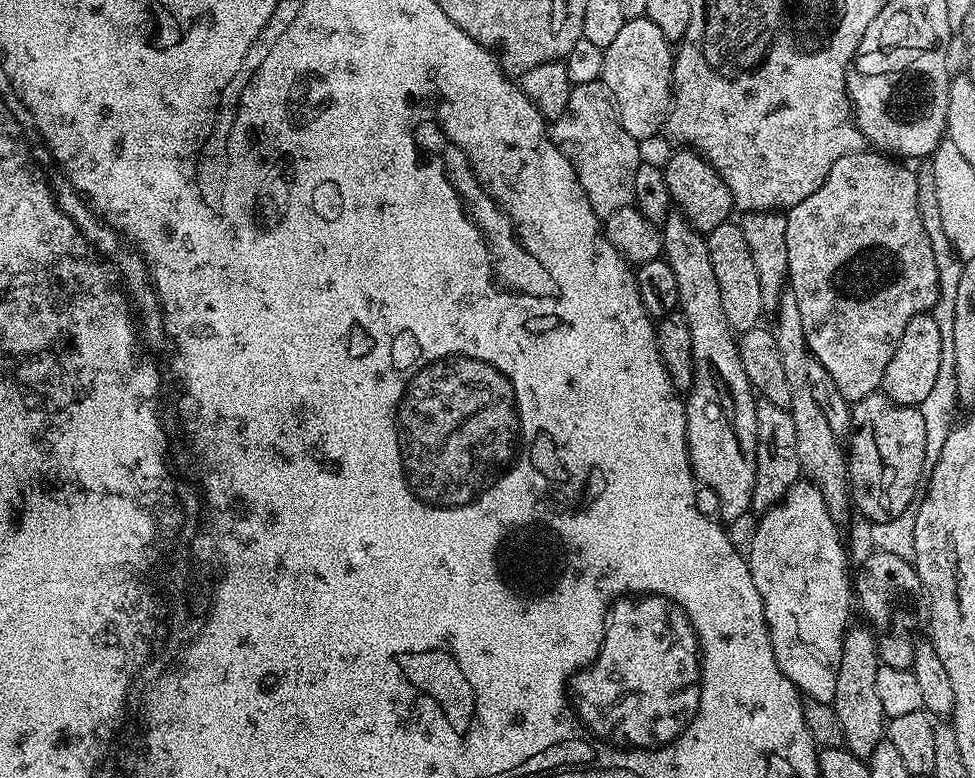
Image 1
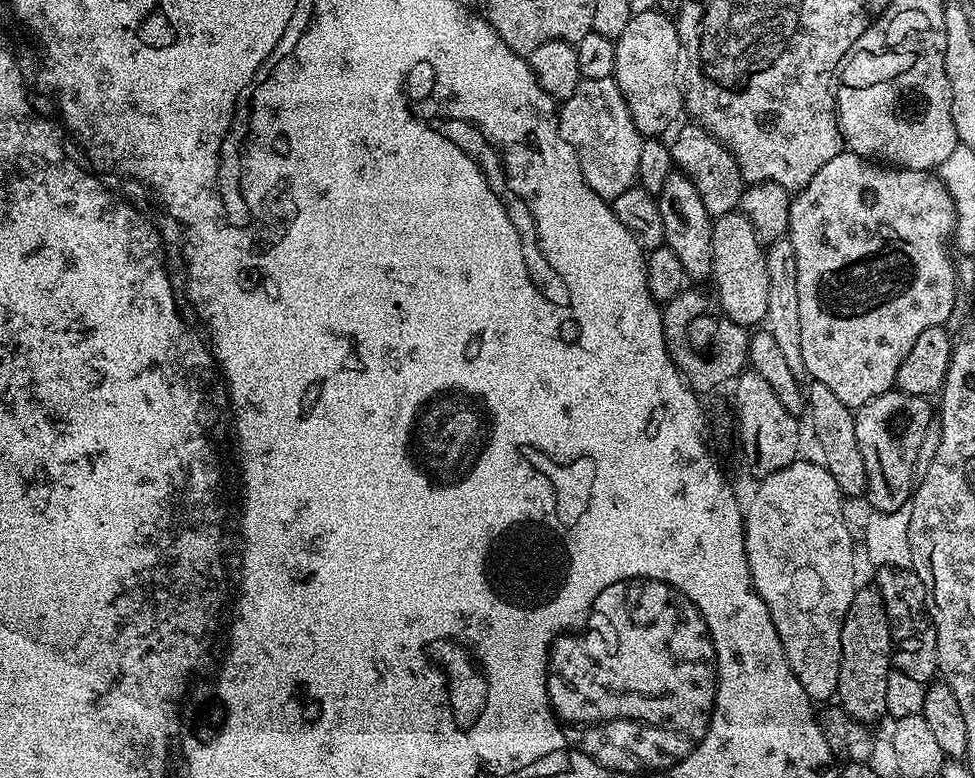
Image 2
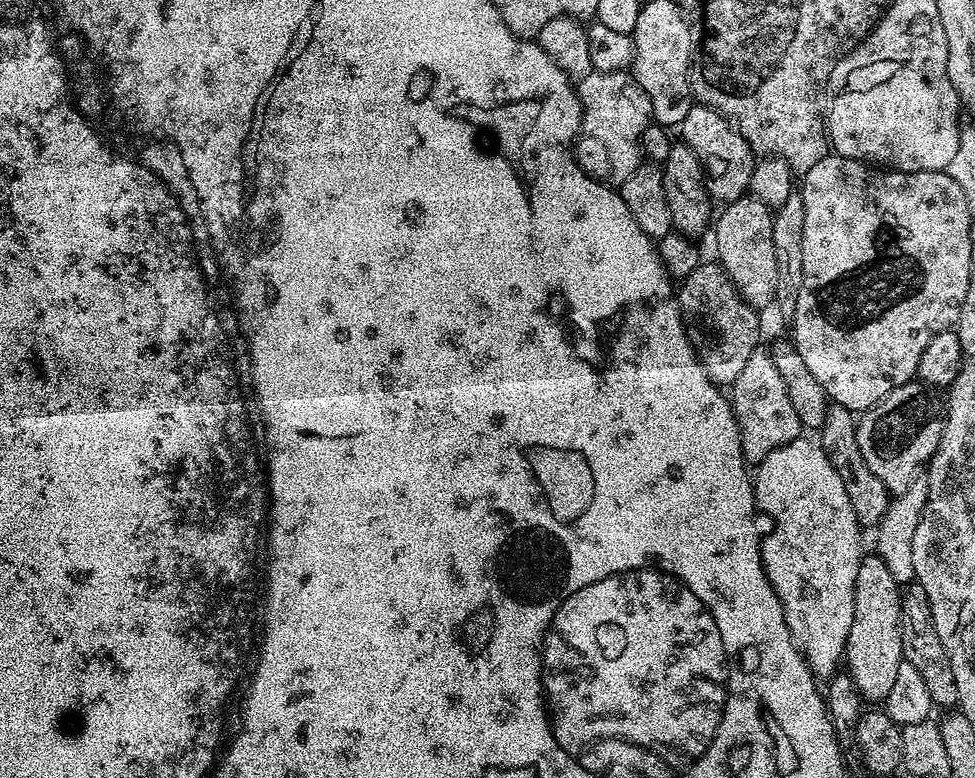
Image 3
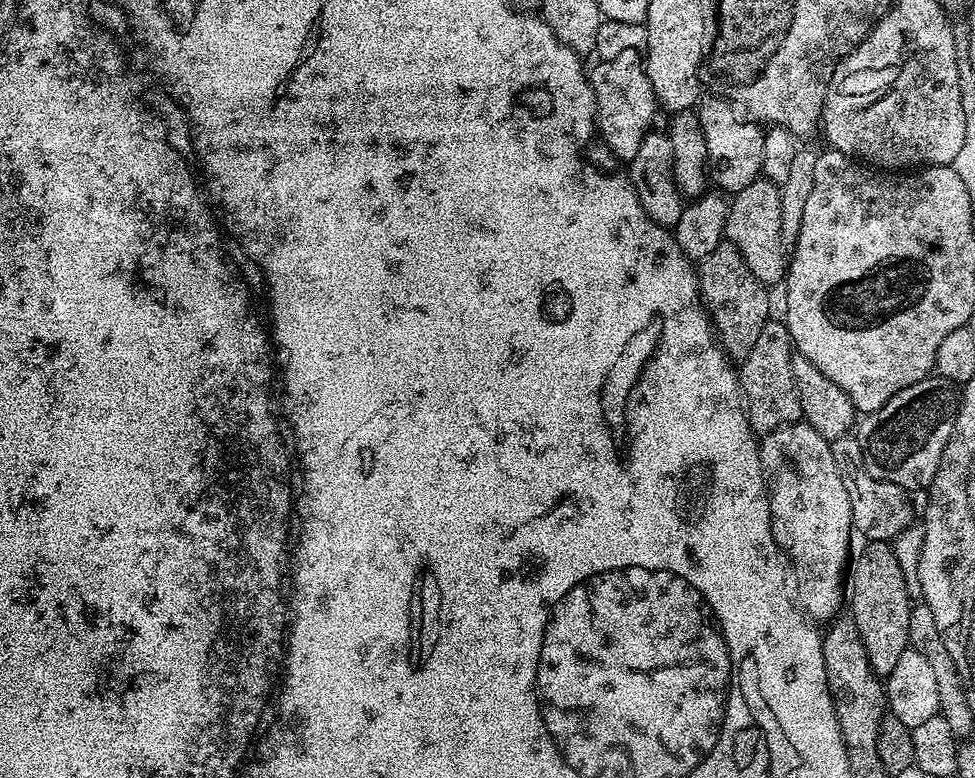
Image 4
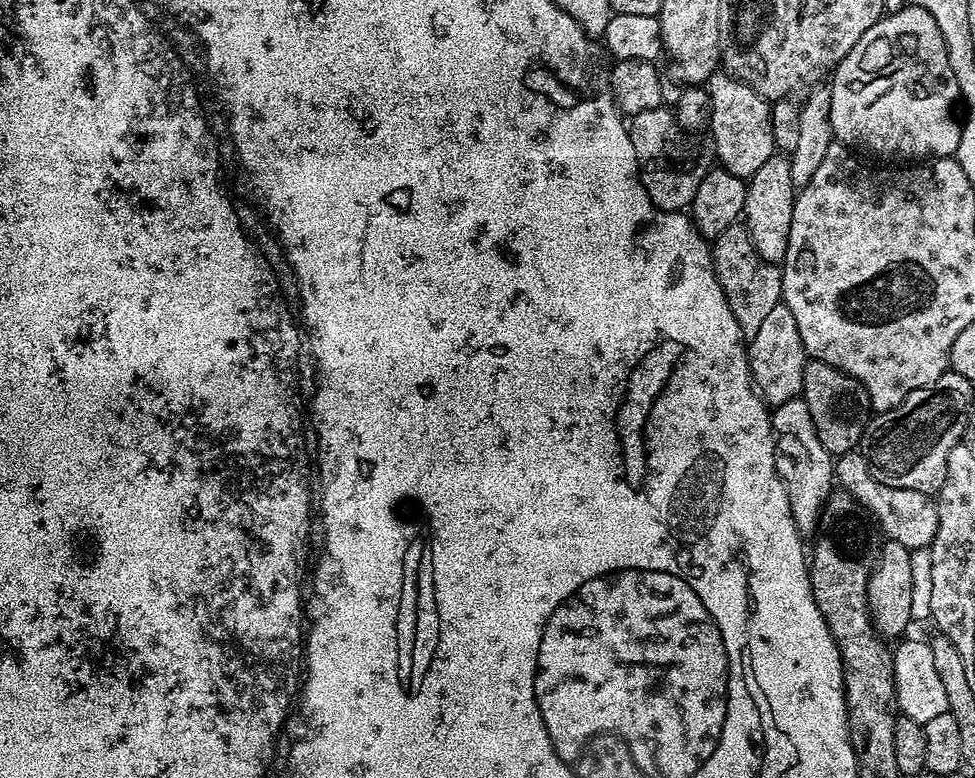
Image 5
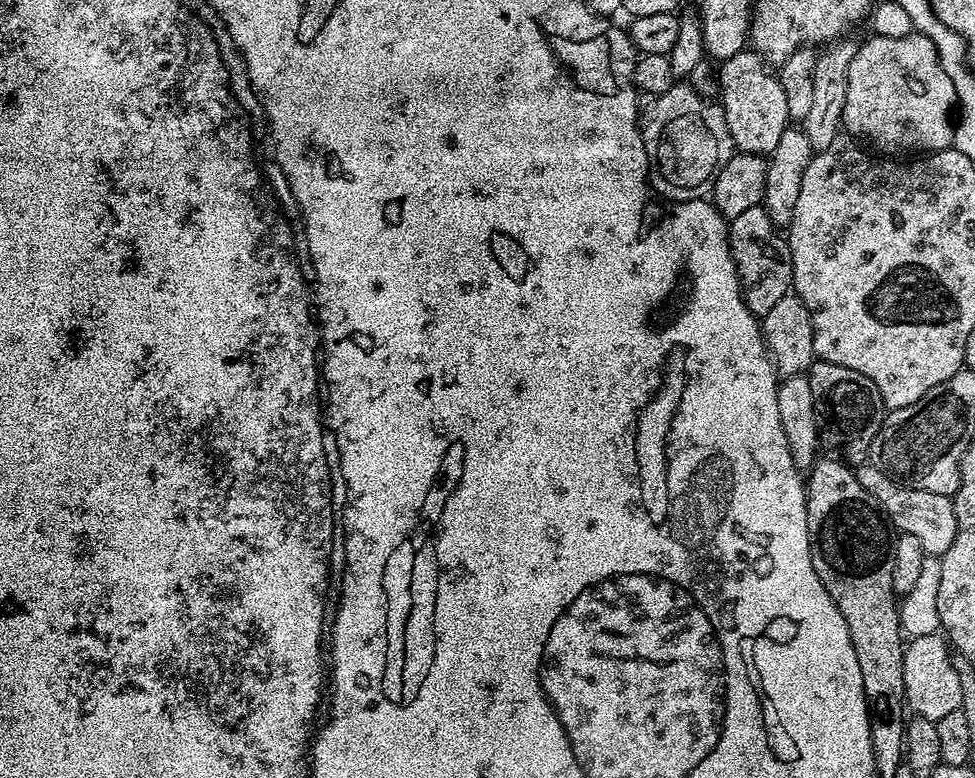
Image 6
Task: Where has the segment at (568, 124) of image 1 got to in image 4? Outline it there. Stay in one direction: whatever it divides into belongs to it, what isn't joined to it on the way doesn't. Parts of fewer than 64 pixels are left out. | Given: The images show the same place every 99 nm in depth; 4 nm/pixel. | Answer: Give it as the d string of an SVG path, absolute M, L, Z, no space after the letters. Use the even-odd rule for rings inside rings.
M628 49L619 54L618 58L601 60L590 68L590 79L596 99L596 126L599 139L601 136L608 143L609 150L618 159L624 160L623 162L630 162L634 154L638 154L638 146L642 146L642 138L645 132L649 131L652 116L658 110L656 95L650 86L650 78L644 73L644 61L645 57L639 51Z

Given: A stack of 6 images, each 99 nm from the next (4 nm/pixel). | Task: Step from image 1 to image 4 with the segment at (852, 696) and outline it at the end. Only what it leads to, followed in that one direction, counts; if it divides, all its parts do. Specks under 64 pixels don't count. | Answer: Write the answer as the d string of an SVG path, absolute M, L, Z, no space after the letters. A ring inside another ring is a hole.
M870 540L863 545L860 553L855 553L850 564L850 619L856 623L862 646L866 648L866 658L877 676L886 678L894 670L898 658L910 646L908 627L913 601L906 590L906 578L894 550L887 540Z

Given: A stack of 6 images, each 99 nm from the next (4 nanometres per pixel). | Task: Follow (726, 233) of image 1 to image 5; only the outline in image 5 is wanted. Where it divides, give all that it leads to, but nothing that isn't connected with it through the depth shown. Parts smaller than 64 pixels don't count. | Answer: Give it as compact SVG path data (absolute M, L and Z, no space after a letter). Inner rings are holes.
M774 154L754 170L746 183L748 193L742 213L742 223L748 229L754 242L754 250L766 262L779 265L786 254L786 246L790 242L790 218L794 218L794 202L797 188L790 178L791 159L784 154Z

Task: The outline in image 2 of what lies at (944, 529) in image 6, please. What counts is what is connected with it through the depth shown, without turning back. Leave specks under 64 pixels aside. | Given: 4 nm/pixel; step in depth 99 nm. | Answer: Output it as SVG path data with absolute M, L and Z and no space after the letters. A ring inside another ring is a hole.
M812 382L806 388L806 408L812 412L812 432L816 435L816 444L820 447L824 467L834 474L841 493L845 497L863 497L868 491L866 466L862 462L862 450L858 446L856 418L853 409L848 408L827 386ZM810 385L810 386L809 386Z

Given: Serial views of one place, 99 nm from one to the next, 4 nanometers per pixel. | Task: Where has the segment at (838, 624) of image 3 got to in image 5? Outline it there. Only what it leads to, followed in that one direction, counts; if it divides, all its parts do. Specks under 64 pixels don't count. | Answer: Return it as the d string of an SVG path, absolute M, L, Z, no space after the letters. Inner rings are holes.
M802 398L782 402L771 409L772 430L776 433L776 469L786 486L790 510L801 534L815 533L824 503L834 490L834 458L818 442L814 418Z

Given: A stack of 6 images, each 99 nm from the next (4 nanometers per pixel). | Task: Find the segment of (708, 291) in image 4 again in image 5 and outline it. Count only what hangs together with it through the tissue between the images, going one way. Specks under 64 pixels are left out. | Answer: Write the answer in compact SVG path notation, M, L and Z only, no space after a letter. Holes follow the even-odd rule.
M740 222L726 226L726 230L711 241L710 247L714 274L730 302L730 310L734 310L734 318L738 318L738 326L745 337L750 338L758 334L762 318L768 317L770 310L782 302L780 268L760 257L758 250L754 250L748 229Z

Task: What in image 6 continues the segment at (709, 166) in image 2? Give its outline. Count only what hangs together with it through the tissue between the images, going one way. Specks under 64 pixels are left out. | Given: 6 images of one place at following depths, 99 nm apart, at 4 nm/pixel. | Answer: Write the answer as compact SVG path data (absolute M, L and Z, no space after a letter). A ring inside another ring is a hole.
M755 50L734 54L718 68L719 103L724 110L726 130L733 149L767 157L778 146L790 121L786 110L786 94L782 94L779 75L767 68L765 57Z

